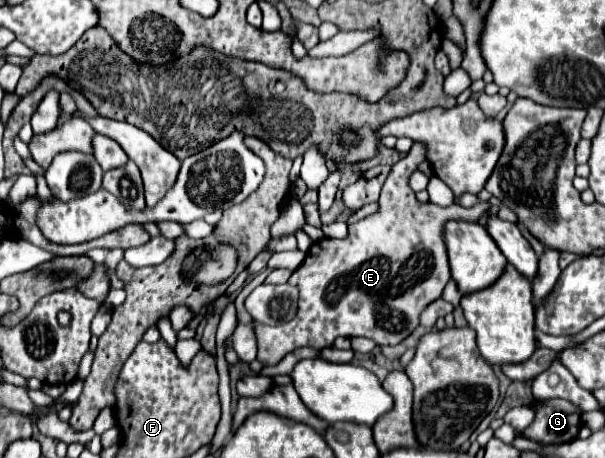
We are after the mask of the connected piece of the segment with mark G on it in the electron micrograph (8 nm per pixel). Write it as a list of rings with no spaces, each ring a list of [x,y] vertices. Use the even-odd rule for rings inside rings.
[[[543,400],[535,406],[535,422],[523,430],[525,438],[535,438],[539,442],[569,442],[575,440],[581,428],[581,410],[569,400]]]

